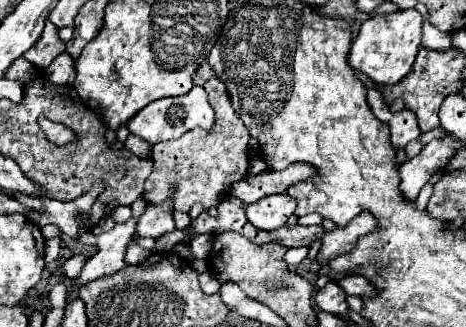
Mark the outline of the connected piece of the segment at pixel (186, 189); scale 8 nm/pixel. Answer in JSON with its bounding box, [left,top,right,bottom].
[144,77,252,213]

